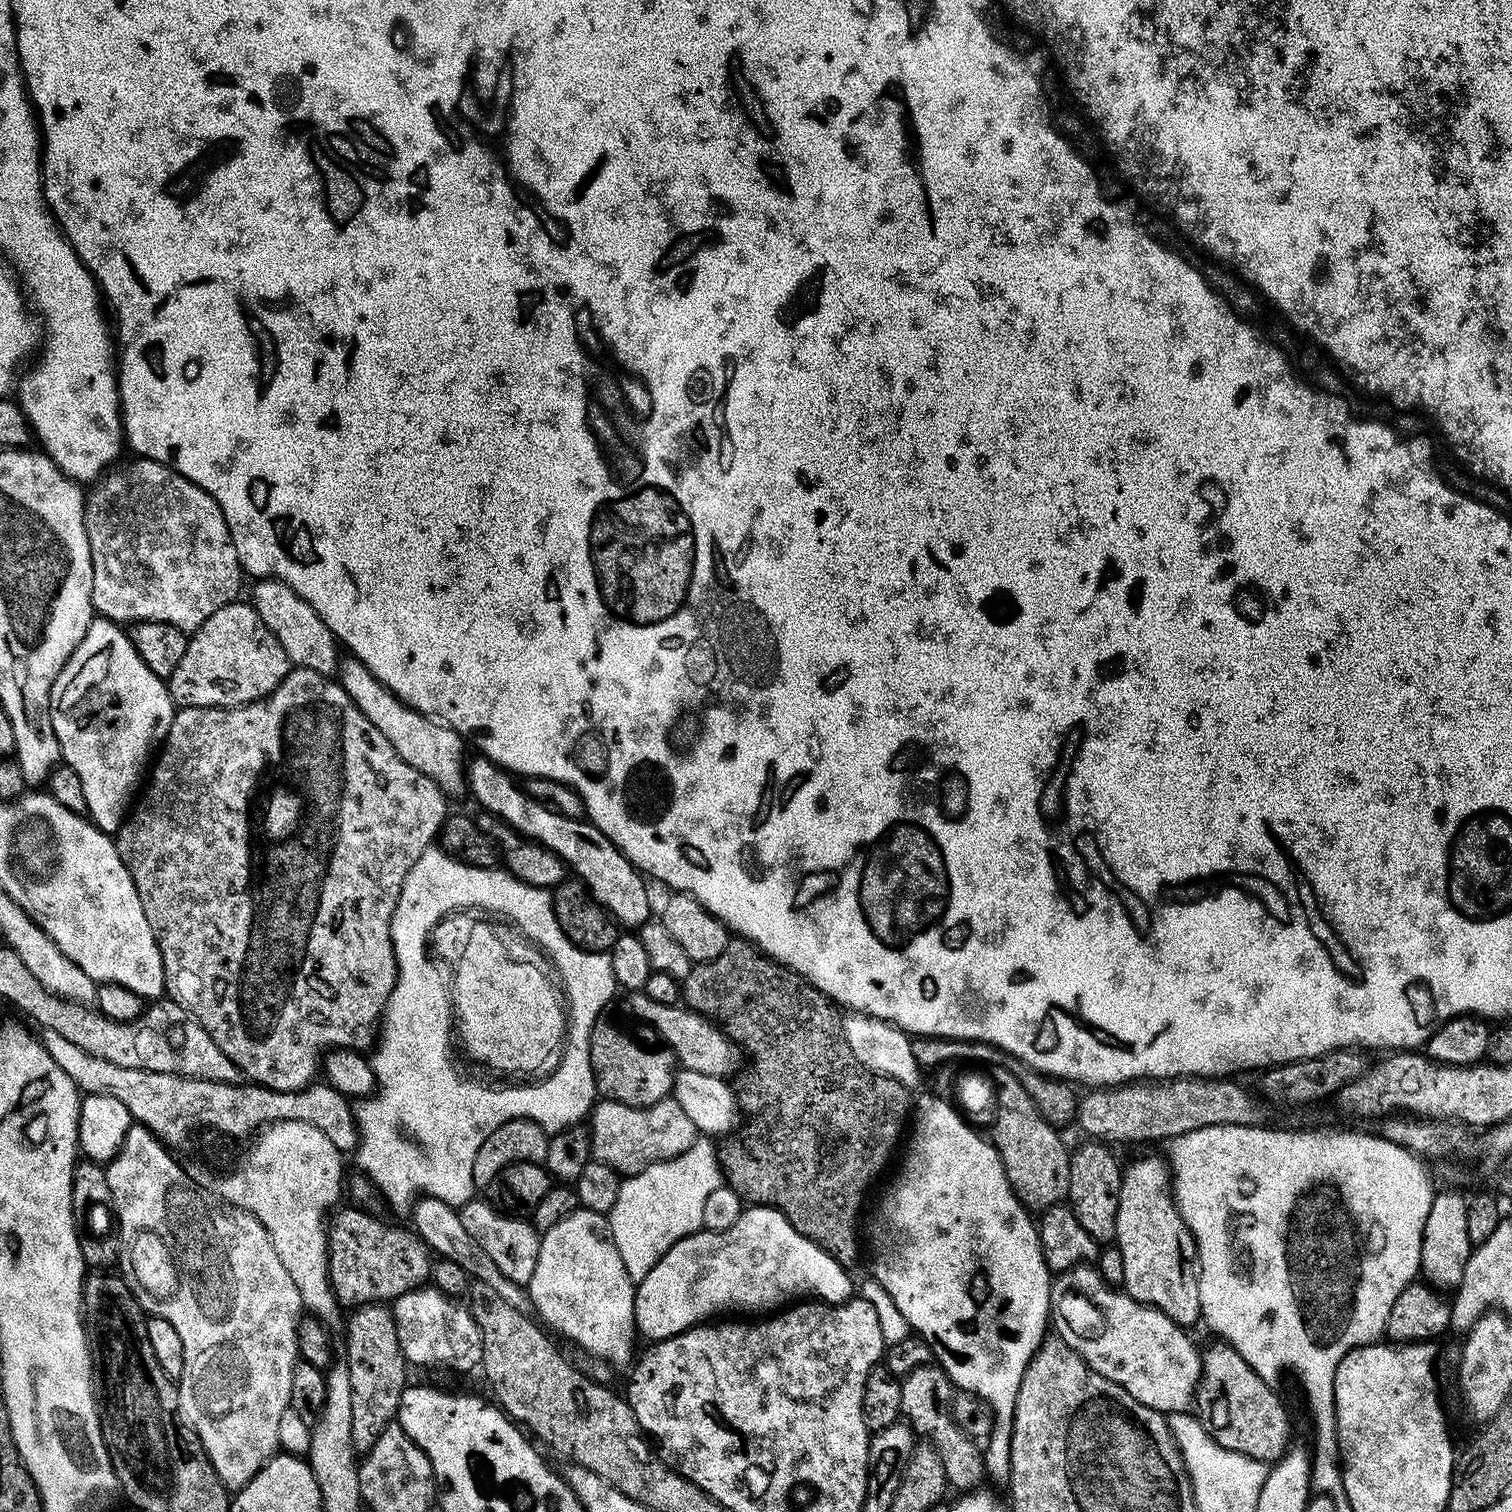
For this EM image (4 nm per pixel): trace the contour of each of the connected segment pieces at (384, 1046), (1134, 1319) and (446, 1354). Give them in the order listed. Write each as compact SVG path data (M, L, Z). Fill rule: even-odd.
M439 846L427 848L422 858L418 858L418 862L414 862L414 866L406 874L402 894L398 894L398 906L394 906L390 938L396 955L396 985L388 996L388 1001L384 1003L382 1038L375 1041L370 1063L376 1080L418 1080L412 1088L416 1096L416 1106L406 1114L406 1120L396 1120L396 1116L384 1113L384 1108L392 1108L392 1104L388 1104L388 1096L384 1096L384 1084L376 1084L372 1095L361 1099L355 1105L356 1128L360 1131L360 1142L354 1149L356 1164L360 1167L357 1169L376 1185L377 1193L383 1199L385 1196L392 1204L407 1205L417 1194L423 1194L459 1206L473 1199L474 1154L478 1154L478 1146L482 1146L482 1142L486 1142L486 1138L490 1138L490 1134L494 1134L498 1126L511 1120L533 1120L535 1124L541 1124L545 1132L551 1134L581 1123L591 1113L598 1093L594 1070L590 1066L590 1034L601 1019L600 1011L611 1002L612 995L618 992L618 985L607 954L588 952L570 942L570 938L566 938L562 926L558 926L558 918L552 905L552 892L549 889L530 886L514 878L511 872L500 866L476 868L473 864L466 864L455 856L449 856ZM452 904L488 904L488 908L500 908L501 914L508 912L509 918L516 916L519 931L525 932L538 947L544 948L545 954L552 959L557 974L564 979L563 995L566 997L568 1011L564 1055L560 1057L558 1067L547 1073L539 1082L524 1082L528 1084L522 1085L521 1088L487 1088L476 1080L463 1080L455 1062L452 1061L454 1017L451 1011L440 1012L440 1000L449 999L450 986L445 980L445 973L443 976L432 965L433 957L430 955L430 933L436 923L444 919L444 908L452 908ZM402 1130L408 1131L420 1143L420 1148L415 1148L400 1133Z
M1088 1264L1067 1268L1052 1281L1051 1327L1055 1335L1073 1348L1102 1378L1110 1378L1130 1394L1138 1398L1142 1406L1150 1406L1165 1414L1187 1412L1193 1407L1196 1390L1200 1386L1201 1349L1187 1336L1185 1329L1175 1324L1166 1314L1148 1304L1140 1304L1119 1287L1105 1282L1099 1271Z
M421 1286L391 1301L392 1317L398 1330L398 1346L405 1361L412 1364L441 1364L456 1372L479 1369L482 1358L482 1334L474 1322L471 1307L451 1304L445 1293L434 1286Z

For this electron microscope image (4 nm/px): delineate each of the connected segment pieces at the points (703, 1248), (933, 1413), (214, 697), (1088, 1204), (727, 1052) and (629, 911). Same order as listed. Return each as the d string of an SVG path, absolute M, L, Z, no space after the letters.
M748 1206L741 1211L738 1222L734 1222L734 1226L730 1226L726 1230L722 1230L721 1232L701 1230L692 1236L682 1238L656 1263L650 1270L650 1274L646 1274L646 1278L639 1280L636 1284L636 1301L634 1302L636 1331L641 1337L649 1336L647 1339L655 1342L682 1334L687 1328L694 1328L697 1324L705 1323L709 1318L716 1318L721 1314L768 1314L773 1310L783 1309L785 1305L795 1301L797 1298L815 1298L817 1301L826 1304L843 1304L854 1292L854 1280L852 1284L851 1278L848 1277L848 1272L849 1269L836 1261L826 1250L822 1250L814 1242L810 1242L810 1238L798 1234L798 1230L794 1230L792 1223L778 1209L765 1208L763 1206Z
M935 1362L918 1366L918 1370L910 1370L910 1374L902 1377L900 1385L902 1386L901 1417L912 1427L913 1432L917 1434L928 1432L927 1439L934 1445L938 1458L942 1460L949 1485L953 1489L957 1488L957 1493L960 1494L975 1489L979 1485L976 1483L986 1474L982 1448L954 1422L952 1417L954 1385L946 1370Z
M233 602L222 606L218 610L214 610L214 614L210 614L210 618L206 618L206 622L202 622L202 626L191 633L186 646L186 654L182 654L181 660L178 662L178 667L174 670L174 674L167 677L168 693L172 699L173 705L177 709L182 708L241 708L243 704L251 704L253 700L259 700L271 694L274 689L286 678L286 674L290 671L290 663L286 650L283 649L282 643L276 635L267 628L266 622L259 617L255 608L251 603Z
M1084 1142L1080 1149L1070 1155L1070 1190L1067 1203L1072 1213L1082 1222L1082 1230L1096 1240L1097 1245L1108 1246L1116 1238L1118 1218L1118 1194L1122 1164L1116 1161L1113 1149L1104 1142Z
M643 990L631 993L627 999L633 1014L641 1016L665 1040L663 1043L667 1051L676 1057L676 1063L681 1069L689 1068L698 1074L728 1078L739 1066L740 1056L742 1060L741 1049L727 1031L713 1023L709 1017L693 1012L687 1006L662 1006L662 1002L654 1002Z
M473 756L473 760L471 757L466 764L466 788L470 796L472 792L473 798L481 804L479 807L483 811L497 816L528 840L554 850L554 854L562 857L568 865L571 875L587 886L588 893L608 911L617 925L624 927L625 924L628 927L625 929L636 930L649 920L653 912L648 901L648 888L644 885L645 877L616 849L614 842L602 834L602 830L595 828L587 819L575 820L558 814L515 784L513 773L487 756Z

